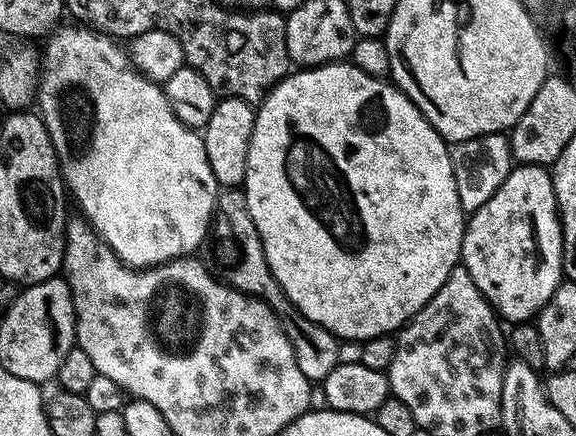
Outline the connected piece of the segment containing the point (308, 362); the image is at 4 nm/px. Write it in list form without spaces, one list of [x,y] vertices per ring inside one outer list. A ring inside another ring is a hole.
[[[241,187],[219,191],[218,201],[214,204],[212,235],[208,244],[214,247],[214,260],[222,267],[221,279],[247,295],[258,296],[273,309],[288,334],[288,342],[292,342],[292,350],[296,354],[296,362],[300,362],[300,370],[304,370],[311,382],[321,382],[340,363],[340,341],[328,330],[324,330],[324,326],[316,326],[316,322],[304,318],[304,314],[300,314],[297,306],[284,294],[280,282],[276,282],[268,266],[256,222],[252,222],[252,214],[248,214],[246,194]]]

